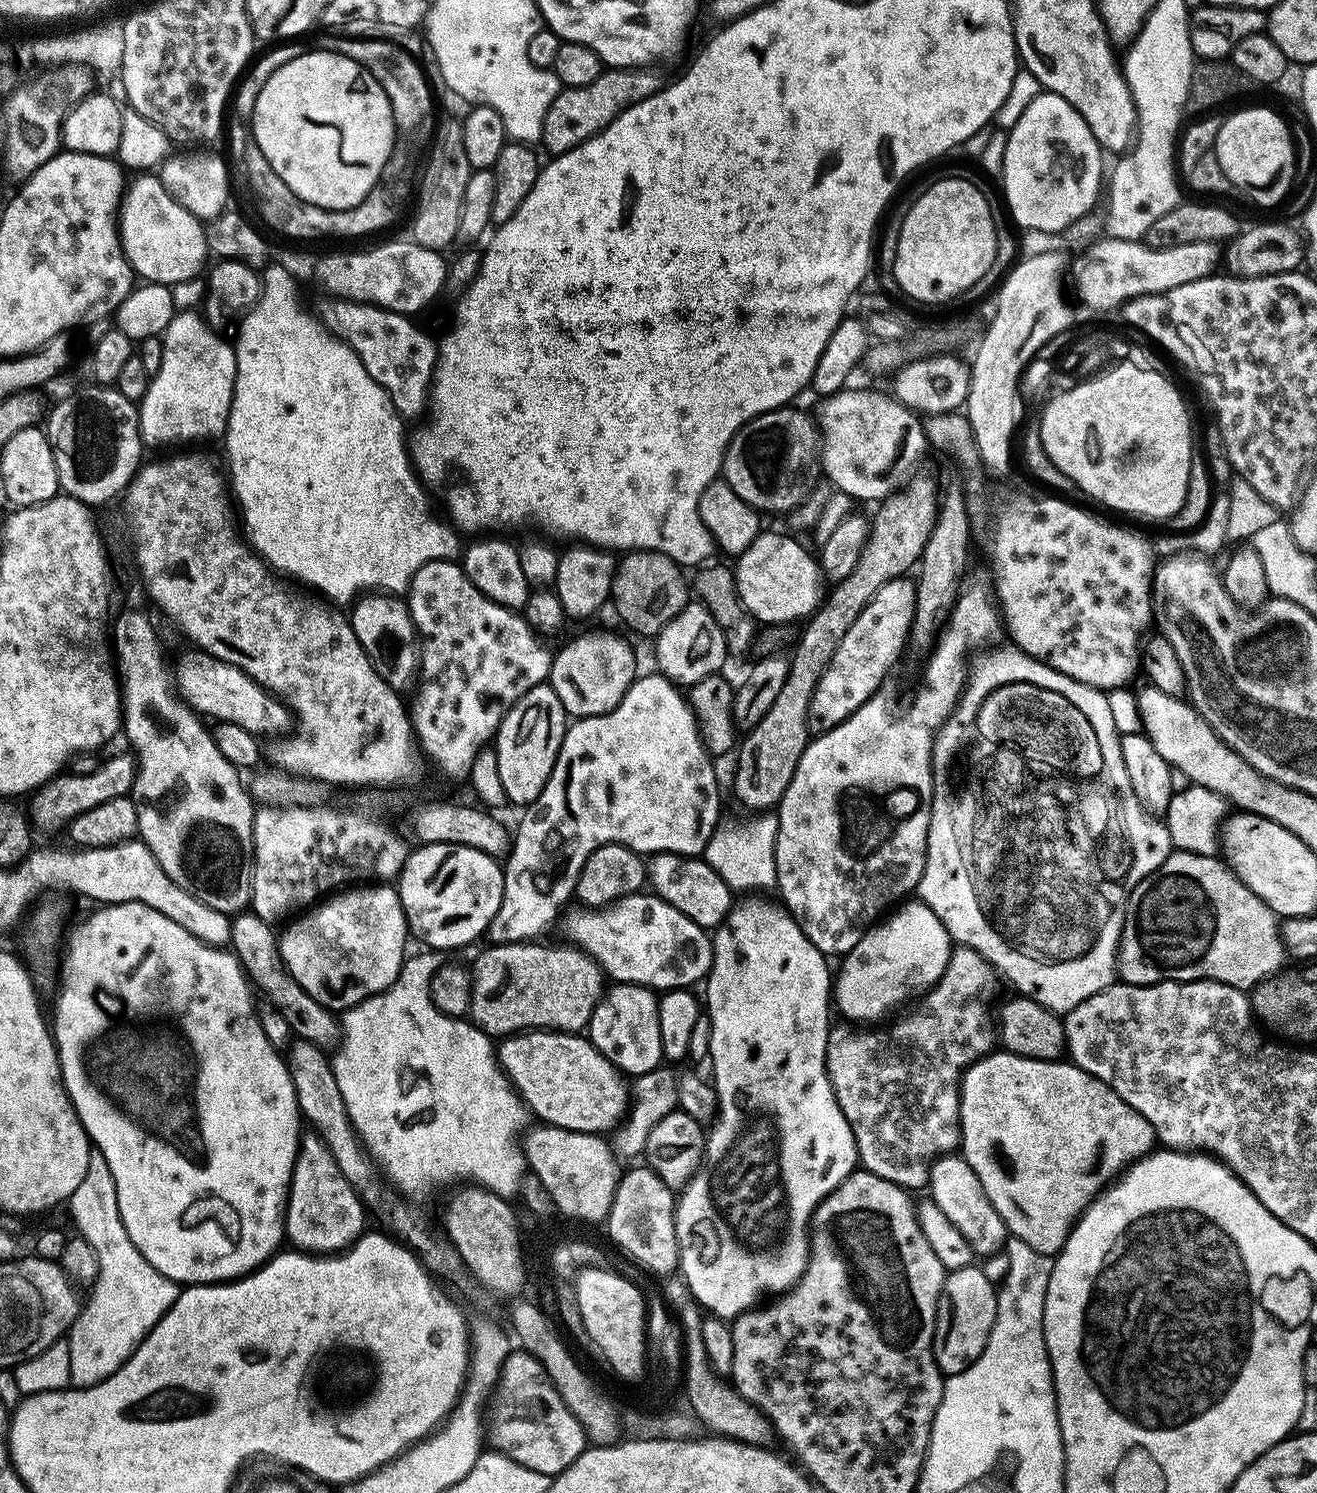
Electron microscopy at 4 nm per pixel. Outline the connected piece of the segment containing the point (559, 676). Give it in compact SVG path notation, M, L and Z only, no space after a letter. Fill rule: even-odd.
M582 636L553 655L550 683L569 717L583 718L614 710L637 675L636 656L624 641L614 636Z

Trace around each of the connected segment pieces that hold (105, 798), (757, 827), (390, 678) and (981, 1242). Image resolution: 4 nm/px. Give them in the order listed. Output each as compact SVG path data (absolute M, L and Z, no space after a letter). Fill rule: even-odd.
M112 756L108 761L100 762L93 773L75 776L60 774L48 781L35 793L30 820L37 829L63 829L78 814L86 814L86 810L94 810L94 806L102 806L102 802L110 802L119 796L128 796L132 784L136 781L138 764L128 756Z
M760 814L748 819L752 820L738 825L737 828L717 827L702 853L708 865L733 890L760 888L763 884L771 885L776 879L776 835L778 834L776 816Z
M370 596L350 615L350 623L362 650L370 658L374 670L391 688L403 690L418 672L418 633L412 623L412 613L403 599L390 600L386 596Z
M956 1154L941 1155L932 1166L928 1172L928 1184L932 1187L930 1199L936 1203L938 1210L942 1210L942 1214L946 1214L946 1218L958 1226L962 1238L970 1242L973 1253L985 1258L1001 1251L1006 1244L1004 1220L998 1210L994 1210L990 1198L986 1198L974 1170L970 1170L968 1163Z

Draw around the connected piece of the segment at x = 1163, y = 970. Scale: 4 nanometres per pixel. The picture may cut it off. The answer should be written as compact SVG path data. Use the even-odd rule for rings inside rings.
M1172 850L1164 856L1162 866L1158 866L1149 876L1140 877L1129 893L1124 913L1124 933L1120 936L1118 949L1118 976L1125 984L1157 984L1163 980L1214 980L1217 984L1228 984L1232 988L1251 990L1262 980L1276 975L1285 967L1286 947L1281 939L1278 917L1258 894L1254 894L1243 884L1236 873L1228 867L1223 859L1214 856L1198 856L1195 853Z

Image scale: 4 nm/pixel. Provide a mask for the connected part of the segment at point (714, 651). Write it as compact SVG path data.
M699 602L687 604L655 637L654 644L659 675L677 686L691 686L702 678L717 675L724 660L729 659L724 631L714 622L710 610Z

